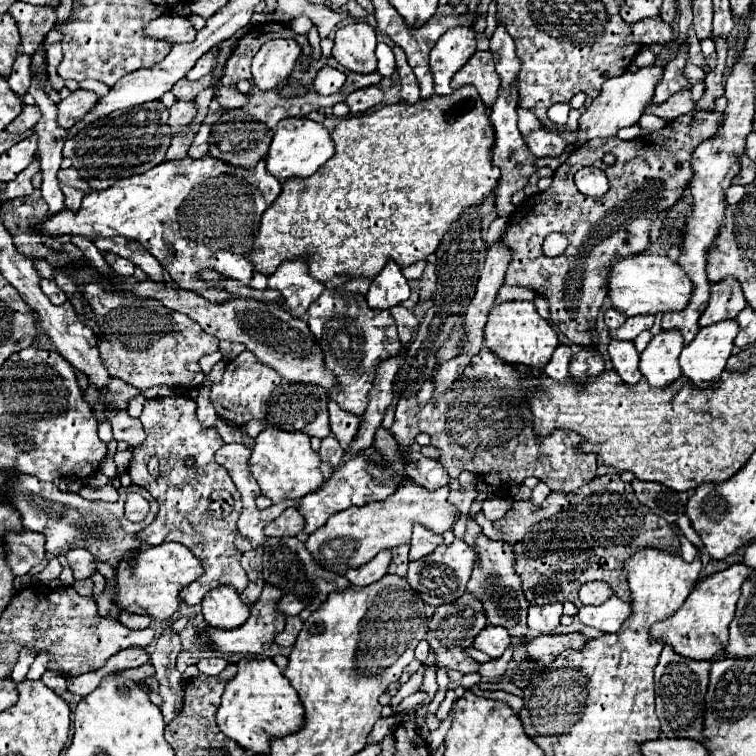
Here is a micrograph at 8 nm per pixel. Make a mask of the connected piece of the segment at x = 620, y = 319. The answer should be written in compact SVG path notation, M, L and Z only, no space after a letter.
M609 309L609 311L605 311L605 325L609 327L609 329L617 329L617 327L621 327L623 323L625 323L625 315L619 315L619 313L615 313L615 309Z

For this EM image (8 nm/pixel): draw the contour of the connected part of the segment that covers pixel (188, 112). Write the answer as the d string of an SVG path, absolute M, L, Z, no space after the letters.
M175 101L173 107L167 109L169 111L169 121L167 125L173 129L173 135L181 133L181 125L191 125L191 121L195 119L197 115L197 109L193 103L187 103L187 101Z

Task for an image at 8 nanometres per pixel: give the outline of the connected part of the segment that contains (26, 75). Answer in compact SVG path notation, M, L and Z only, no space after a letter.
M21 55L17 57L15 65L13 65L13 73L9 77L9 85L15 93L19 93L19 97L23 97L29 91L31 85L31 57L29 55Z

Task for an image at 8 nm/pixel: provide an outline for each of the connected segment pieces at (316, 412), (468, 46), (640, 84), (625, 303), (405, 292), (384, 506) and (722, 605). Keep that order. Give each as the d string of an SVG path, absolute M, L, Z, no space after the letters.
M283 381L277 385L269 397L269 407L267 407L267 423L271 427L277 427L281 431L299 431L309 437L319 437L325 439L331 435L329 429L329 415L327 415L327 391L319 385L309 385L309 383L291 383Z
M453 27L445 31L431 49L431 71L435 77L435 93L449 95L451 77L475 53L475 33L471 27Z
M655 61L653 65L639 67L635 73L627 71L623 75L619 75L619 77L613 77L613 79L605 81L601 93L597 95L597 99L593 99L593 103L585 109L585 113L579 119L577 139L613 137L613 135L617 135L619 129L635 125L639 121L639 117L643 115L645 105L651 105L655 87L657 87L657 83L663 77L663 69L665 69L665 63L663 61Z
M631 255L613 263L609 273L609 297L617 311L627 317L633 315L657 315L667 311L681 311L689 305L693 283L685 271L669 257L659 255Z
M389 261L381 273L371 281L367 303L371 309L391 309L409 299L409 285L401 273L401 267Z
M403 481L401 487L387 499L369 503L365 507L351 507L329 517L329 521L309 535L307 547L313 559L333 573L345 573L351 567L369 563L381 549L393 549L401 543L409 543L411 529L415 523L427 527L429 531L443 535L453 529L459 509L449 503L447 487L437 491L427 491L415 481Z
M735 563L725 571L705 577L685 599L683 607L669 619L655 623L649 631L651 641L663 641L683 657L695 661L715 661L725 657L725 645L729 639L729 623L735 615L735 603L741 593L743 581L749 577L751 569L743 563Z

